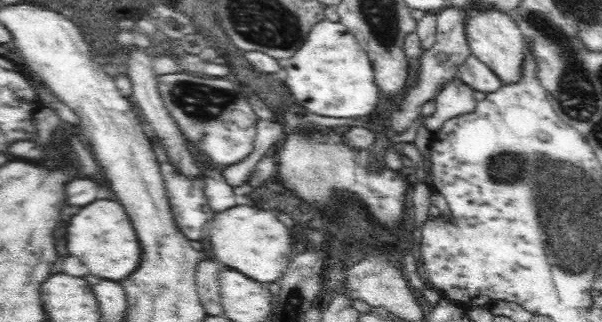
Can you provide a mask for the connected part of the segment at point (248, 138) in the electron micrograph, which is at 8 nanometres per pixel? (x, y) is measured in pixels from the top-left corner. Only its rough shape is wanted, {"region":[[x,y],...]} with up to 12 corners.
{"region":[[164,74],[160,95],[203,152],[217,213],[249,203],[223,170],[253,150],[258,116],[223,77]]}

